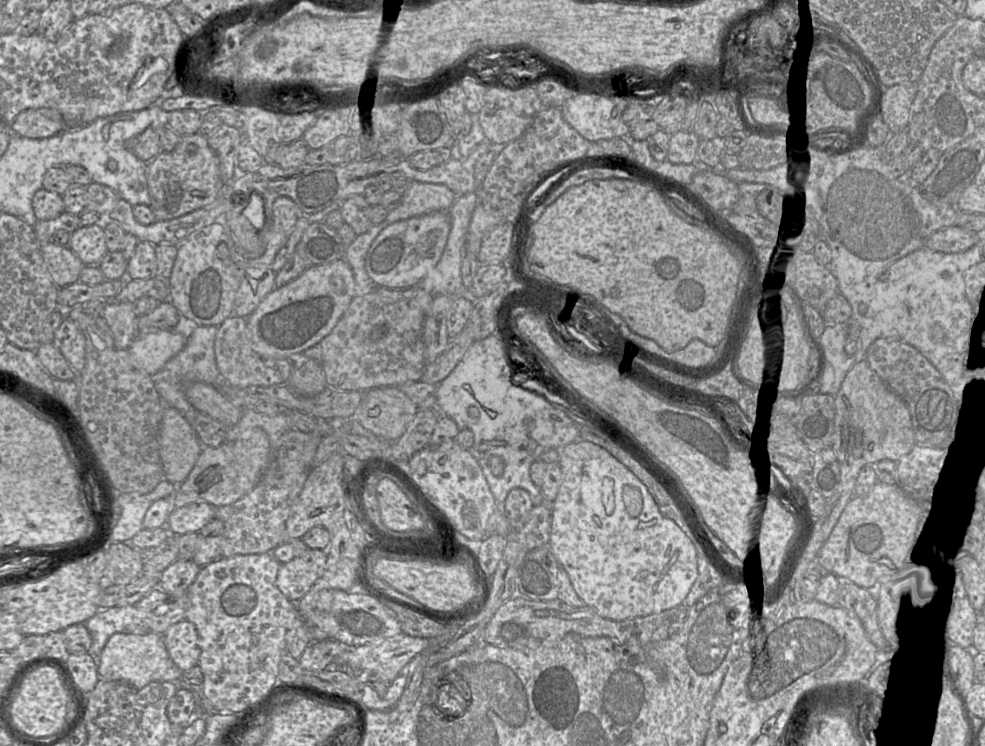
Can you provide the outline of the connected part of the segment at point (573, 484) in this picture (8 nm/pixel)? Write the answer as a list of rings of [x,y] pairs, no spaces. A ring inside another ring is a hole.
[[[590,442],[568,444],[560,450],[558,465],[562,472],[562,483],[552,502],[551,532],[548,545],[560,568],[568,575],[575,592],[584,604],[601,617],[613,621],[644,617],[680,606],[698,575],[697,549],[692,539],[673,520],[660,512],[654,498],[638,477],[602,447]]]

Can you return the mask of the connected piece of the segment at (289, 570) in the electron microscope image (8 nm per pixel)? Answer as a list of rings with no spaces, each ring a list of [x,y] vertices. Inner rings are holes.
[[[307,549],[302,555],[281,564],[277,575],[279,590],[297,603],[324,574],[326,561],[326,551]]]

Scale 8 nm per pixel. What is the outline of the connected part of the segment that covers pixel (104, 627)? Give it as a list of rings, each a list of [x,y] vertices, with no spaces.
[[[135,605],[115,606],[106,608],[104,610],[100,610],[85,622],[85,626],[88,629],[92,638],[92,644],[88,653],[93,657],[97,657],[97,667],[98,667],[98,657],[100,656],[100,653],[104,648],[106,642],[113,634],[115,633],[147,634],[151,632],[150,627],[147,625],[147,623],[140,618],[140,613]]]

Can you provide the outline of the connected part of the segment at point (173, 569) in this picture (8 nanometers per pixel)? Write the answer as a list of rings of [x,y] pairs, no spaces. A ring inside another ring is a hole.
[[[176,560],[161,573],[157,587],[170,595],[184,595],[200,569],[193,560]]]

